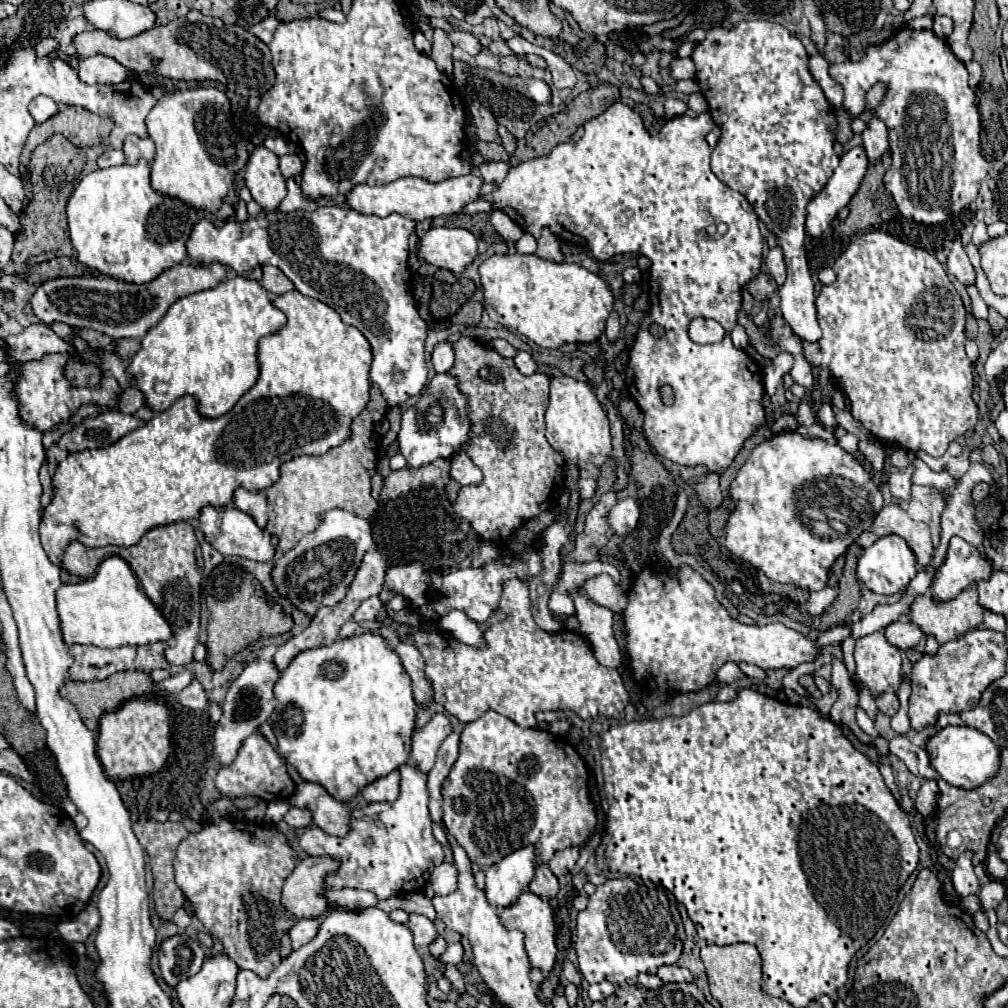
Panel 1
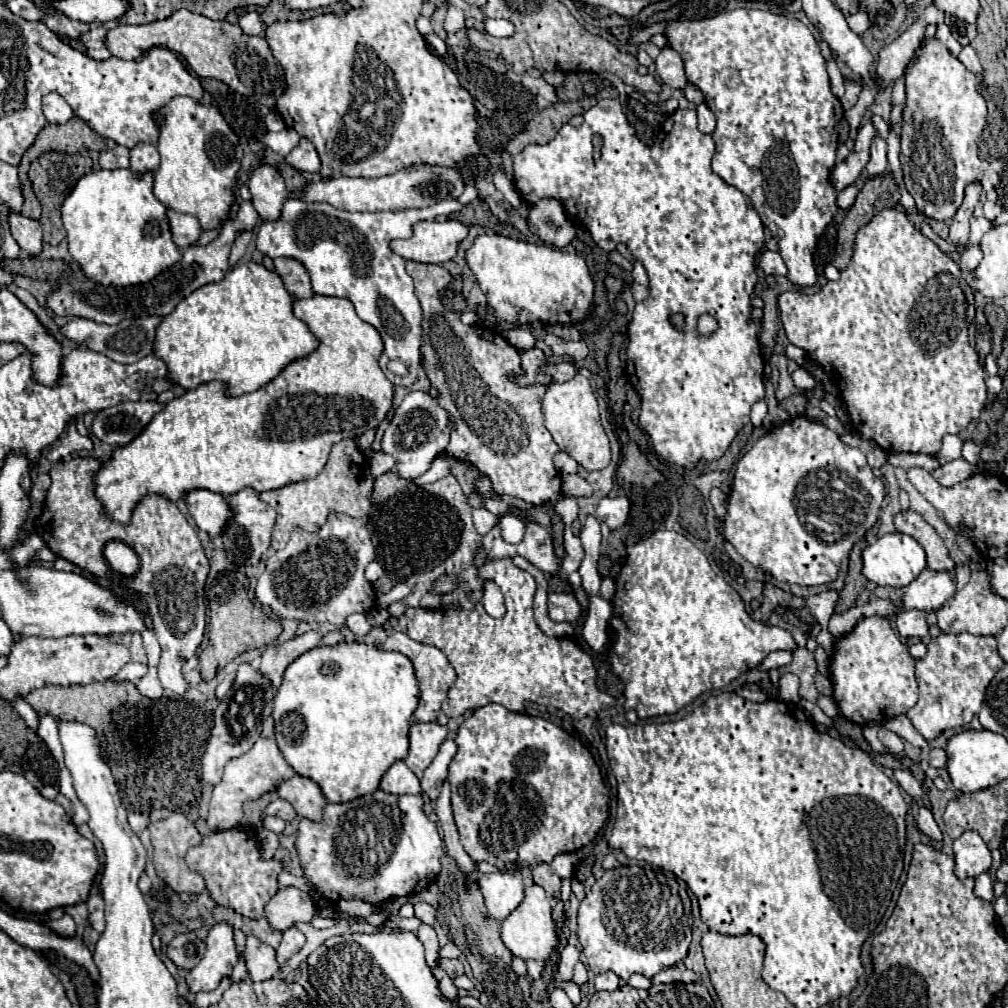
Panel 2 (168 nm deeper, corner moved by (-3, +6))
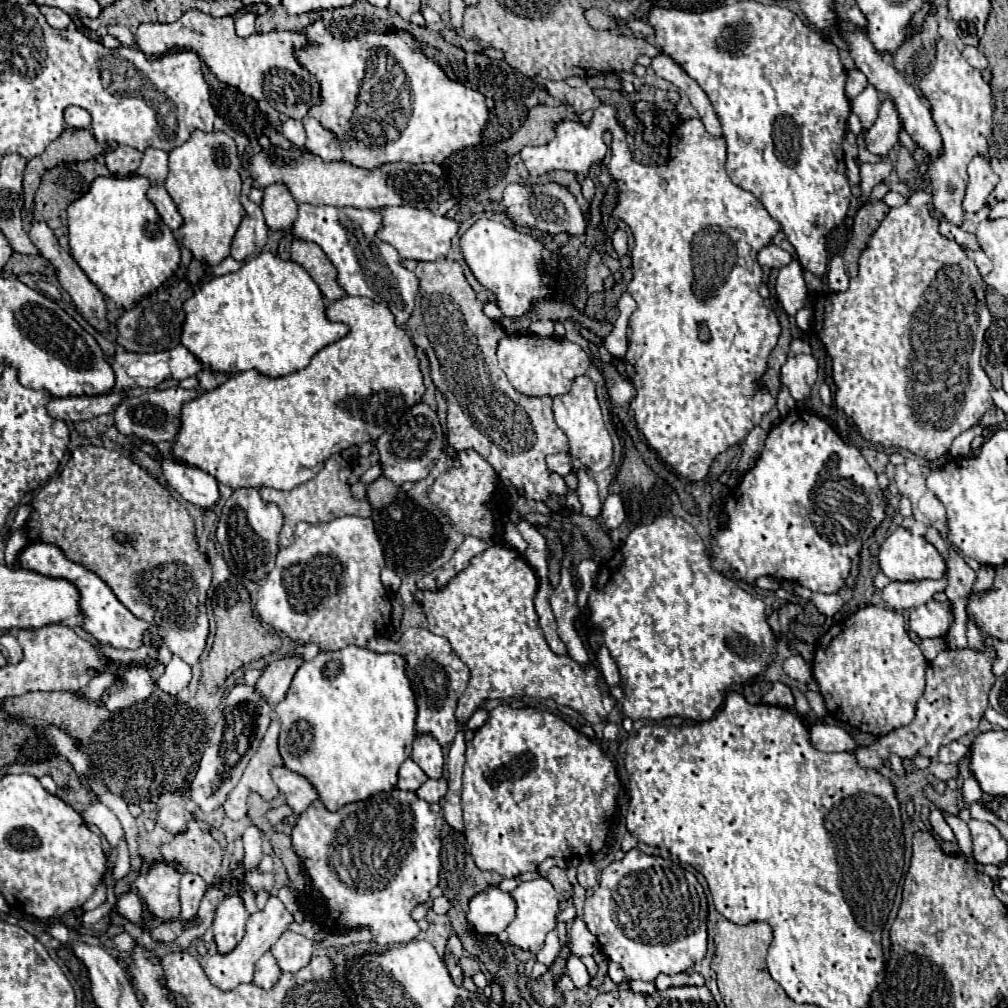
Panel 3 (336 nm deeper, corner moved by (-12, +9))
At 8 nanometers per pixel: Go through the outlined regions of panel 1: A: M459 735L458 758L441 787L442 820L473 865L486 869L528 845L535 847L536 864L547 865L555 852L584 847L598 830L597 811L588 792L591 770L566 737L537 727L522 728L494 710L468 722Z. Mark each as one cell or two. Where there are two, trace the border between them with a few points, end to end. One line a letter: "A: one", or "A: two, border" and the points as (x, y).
A: one

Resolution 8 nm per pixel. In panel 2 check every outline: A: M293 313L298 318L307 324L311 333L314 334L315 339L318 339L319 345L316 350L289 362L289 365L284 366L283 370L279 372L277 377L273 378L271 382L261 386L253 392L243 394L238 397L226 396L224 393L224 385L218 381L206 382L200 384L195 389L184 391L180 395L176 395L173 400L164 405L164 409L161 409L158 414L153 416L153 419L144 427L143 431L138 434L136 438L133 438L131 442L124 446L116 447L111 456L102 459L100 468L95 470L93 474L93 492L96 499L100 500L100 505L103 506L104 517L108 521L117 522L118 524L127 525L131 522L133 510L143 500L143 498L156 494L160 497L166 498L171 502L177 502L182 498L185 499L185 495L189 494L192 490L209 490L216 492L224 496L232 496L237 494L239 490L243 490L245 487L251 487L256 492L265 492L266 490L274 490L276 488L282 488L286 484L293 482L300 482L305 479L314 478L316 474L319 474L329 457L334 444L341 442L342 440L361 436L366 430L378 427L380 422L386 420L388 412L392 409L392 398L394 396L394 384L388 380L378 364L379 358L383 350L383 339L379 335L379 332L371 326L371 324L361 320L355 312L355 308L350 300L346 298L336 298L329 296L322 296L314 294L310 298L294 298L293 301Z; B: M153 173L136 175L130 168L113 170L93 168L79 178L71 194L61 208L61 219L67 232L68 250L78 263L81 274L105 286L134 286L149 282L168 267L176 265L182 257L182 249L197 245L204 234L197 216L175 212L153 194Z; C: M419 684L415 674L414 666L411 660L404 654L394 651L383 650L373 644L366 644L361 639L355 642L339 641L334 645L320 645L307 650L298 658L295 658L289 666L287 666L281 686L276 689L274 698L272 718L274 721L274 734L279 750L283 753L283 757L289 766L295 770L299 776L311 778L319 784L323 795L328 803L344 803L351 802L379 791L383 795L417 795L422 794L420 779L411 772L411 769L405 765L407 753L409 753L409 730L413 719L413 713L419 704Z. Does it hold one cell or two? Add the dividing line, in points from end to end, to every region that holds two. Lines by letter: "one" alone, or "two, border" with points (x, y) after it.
A: one
B: two, border (168, 209), (166, 216), (170, 225), (170, 234), (174, 244), (180, 250)
C: two, border (403, 761), (398, 760), (380, 778), (378, 783), (379, 790)

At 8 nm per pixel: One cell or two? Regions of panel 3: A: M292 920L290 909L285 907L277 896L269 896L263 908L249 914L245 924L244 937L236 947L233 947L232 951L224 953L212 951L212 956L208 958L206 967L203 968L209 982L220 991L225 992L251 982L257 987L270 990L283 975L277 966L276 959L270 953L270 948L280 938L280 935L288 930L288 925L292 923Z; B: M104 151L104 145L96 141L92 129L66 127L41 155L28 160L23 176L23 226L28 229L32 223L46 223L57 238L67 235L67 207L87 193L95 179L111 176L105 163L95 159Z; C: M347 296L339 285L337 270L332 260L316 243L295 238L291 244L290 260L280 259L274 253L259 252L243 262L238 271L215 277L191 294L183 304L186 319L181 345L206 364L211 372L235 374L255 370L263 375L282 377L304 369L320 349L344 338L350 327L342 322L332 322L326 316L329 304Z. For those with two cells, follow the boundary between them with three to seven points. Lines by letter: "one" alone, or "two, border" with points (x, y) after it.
A: two, border (269, 951), (254, 964), (253, 981)
B: two, border (94, 159), (58, 164), (49, 168), (43, 174), (34, 192), (32, 222)
C: two, border (290, 260), (297, 262), (307, 272), (328, 304)

